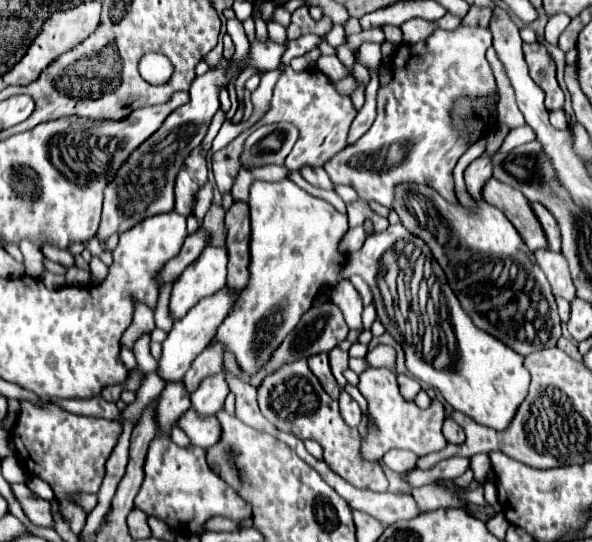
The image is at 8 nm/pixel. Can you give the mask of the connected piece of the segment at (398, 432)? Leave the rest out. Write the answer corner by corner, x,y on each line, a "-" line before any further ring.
367,369
359,375
359,391
361,395
367,399
367,407
369,407
369,415
375,419
377,423
377,431
369,429
369,435
363,439
361,445
361,453
365,459
369,461
379,461
389,449
397,447
397,449
409,449
415,455
427,455
433,451
441,451
447,441
441,433
441,423
445,419
445,411
443,405
439,401
433,401
429,409
419,409
415,403
405,401
399,395
399,387
397,387
397,377
391,369

